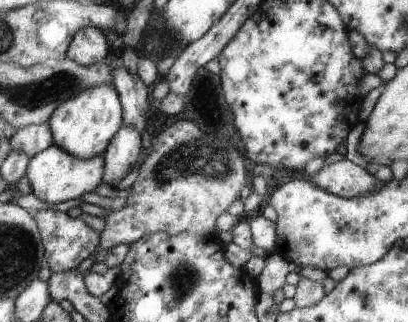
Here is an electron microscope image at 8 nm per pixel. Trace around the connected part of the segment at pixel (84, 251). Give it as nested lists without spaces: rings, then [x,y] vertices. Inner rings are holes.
[[[42,209],[35,211],[35,213],[37,226],[44,236],[45,248],[48,250],[48,252],[45,253],[46,266],[48,266],[53,273],[65,273],[76,270],[79,264],[86,258],[91,257],[91,254],[95,252],[95,248],[99,246],[99,232],[95,232],[95,230],[93,230],[91,226],[87,226],[85,222],[73,222],[73,218],[67,218],[66,212]]]

